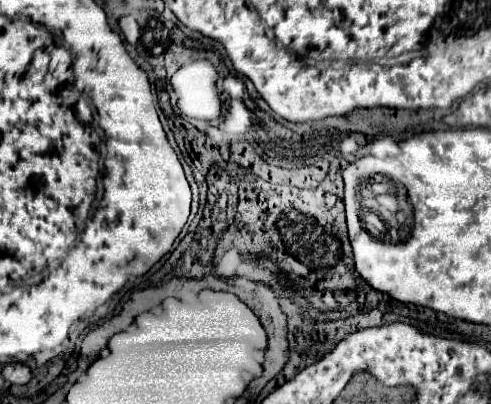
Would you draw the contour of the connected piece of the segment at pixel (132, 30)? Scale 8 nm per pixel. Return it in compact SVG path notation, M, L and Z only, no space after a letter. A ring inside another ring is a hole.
M125 16L125 18L121 18L121 20L119 20L119 28L121 28L121 32L125 34L125 38L127 38L129 44L137 44L137 40L141 38L139 24L137 24L137 20L135 20L133 16Z

